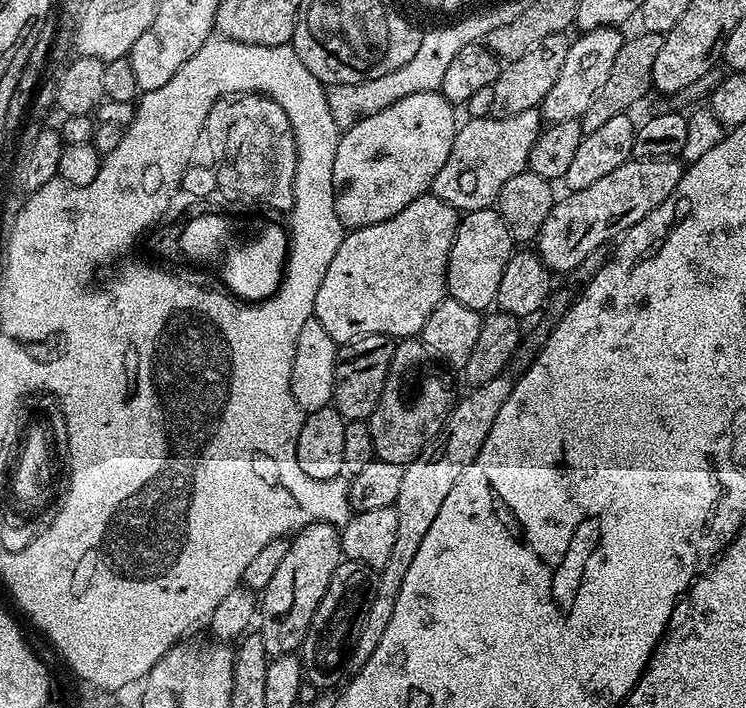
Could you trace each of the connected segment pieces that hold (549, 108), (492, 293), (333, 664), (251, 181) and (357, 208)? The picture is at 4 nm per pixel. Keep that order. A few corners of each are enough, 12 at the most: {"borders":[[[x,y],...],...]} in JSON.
{"borders":[[[580,32],[538,109],[548,124],[579,120],[626,36]],[[495,207],[463,213],[447,295],[496,302],[514,241]],[[373,568],[334,570],[298,649],[307,683],[327,690],[374,602]],[[245,93],[208,115],[238,196],[288,206],[286,112]],[[398,98],[343,129],[345,229],[386,222],[431,189],[454,146],[452,101]]]}

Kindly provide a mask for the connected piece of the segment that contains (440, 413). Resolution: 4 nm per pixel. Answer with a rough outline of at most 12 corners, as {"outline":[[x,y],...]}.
{"outline":[[419,338],[396,344],[366,421],[375,459],[409,464],[454,403]]}

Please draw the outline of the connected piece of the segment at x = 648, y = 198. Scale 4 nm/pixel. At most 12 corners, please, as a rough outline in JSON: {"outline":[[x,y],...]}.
{"outline":[[631,159],[553,203],[534,241],[553,274],[662,206],[679,159]]}

